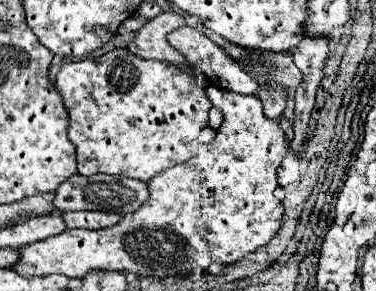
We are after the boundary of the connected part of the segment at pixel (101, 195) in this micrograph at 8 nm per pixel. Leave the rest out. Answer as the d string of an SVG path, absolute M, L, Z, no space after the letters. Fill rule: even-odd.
M74 174L66 182L62 182L56 190L54 206L58 212L68 210L104 210L104 212L116 212L120 216L126 216L128 212L138 210L148 200L148 184L142 180L126 178L126 176L112 176L112 174L96 174L96 176L82 176Z

